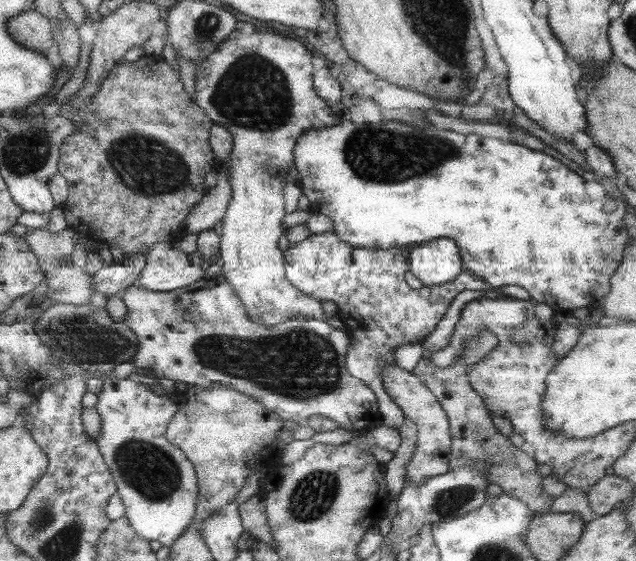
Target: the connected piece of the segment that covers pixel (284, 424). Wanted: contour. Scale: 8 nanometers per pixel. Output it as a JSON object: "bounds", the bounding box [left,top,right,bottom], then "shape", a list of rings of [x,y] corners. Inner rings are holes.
{"bounds":[166,385,305,523],"shape":[[[191,385],[183,393],[183,402],[178,404],[179,413],[166,433],[168,440],[178,445],[196,465],[200,503],[194,523],[207,521],[218,509],[236,501],[252,476],[252,465],[261,462],[261,451],[275,445],[283,451],[285,445],[296,439],[299,425],[305,425],[281,419],[254,397],[227,385],[211,389]]]}

